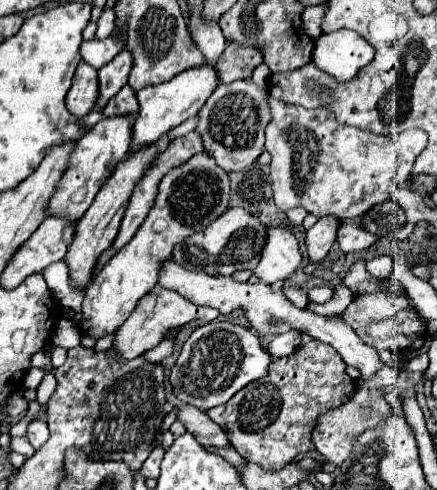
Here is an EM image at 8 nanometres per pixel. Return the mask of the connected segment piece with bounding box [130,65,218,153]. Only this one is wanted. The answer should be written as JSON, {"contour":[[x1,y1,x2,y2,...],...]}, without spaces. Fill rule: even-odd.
{"contour":[[206,65,194,71,184,71,182,75,178,75,178,79,172,79,170,83,148,85,148,87,142,87,142,91,136,91,140,111,132,125,130,153,156,143,164,133,178,127,188,117,194,117,200,111,202,103,206,103,206,99,212,95,214,87,218,87,218,73,210,65]]}

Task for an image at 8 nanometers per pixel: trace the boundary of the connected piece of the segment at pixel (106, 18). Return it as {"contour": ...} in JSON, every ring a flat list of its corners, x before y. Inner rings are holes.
{"contour":[[108,7,102,11,100,19,98,19,98,31,96,37,104,39,106,35,110,35,114,31,114,7]]}

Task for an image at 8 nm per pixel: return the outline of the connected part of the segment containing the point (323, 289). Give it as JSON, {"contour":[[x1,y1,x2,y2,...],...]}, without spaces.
{"contour":[[327,286,315,287,309,294,308,299,312,302,322,304,331,299,333,290]]}

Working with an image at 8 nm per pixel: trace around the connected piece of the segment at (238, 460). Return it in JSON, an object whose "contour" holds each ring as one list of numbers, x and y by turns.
{"contour":[[205,447,205,449,209,452,219,454,238,471,244,466,245,459,234,448]]}

